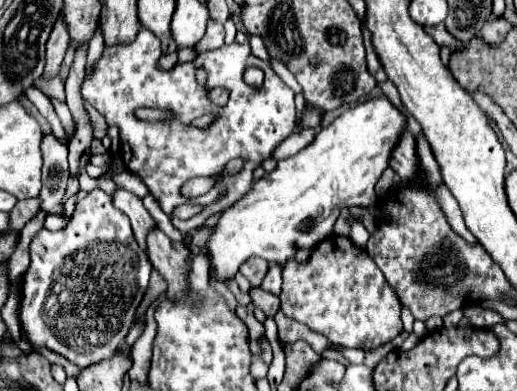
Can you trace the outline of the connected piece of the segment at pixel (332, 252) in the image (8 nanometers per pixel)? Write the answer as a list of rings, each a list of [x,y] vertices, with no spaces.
[[[343,235],[323,239],[305,263],[289,259],[283,265],[283,291],[279,297],[281,311],[287,317],[305,323],[341,347],[377,349],[403,331],[401,303],[395,291],[367,251]]]

